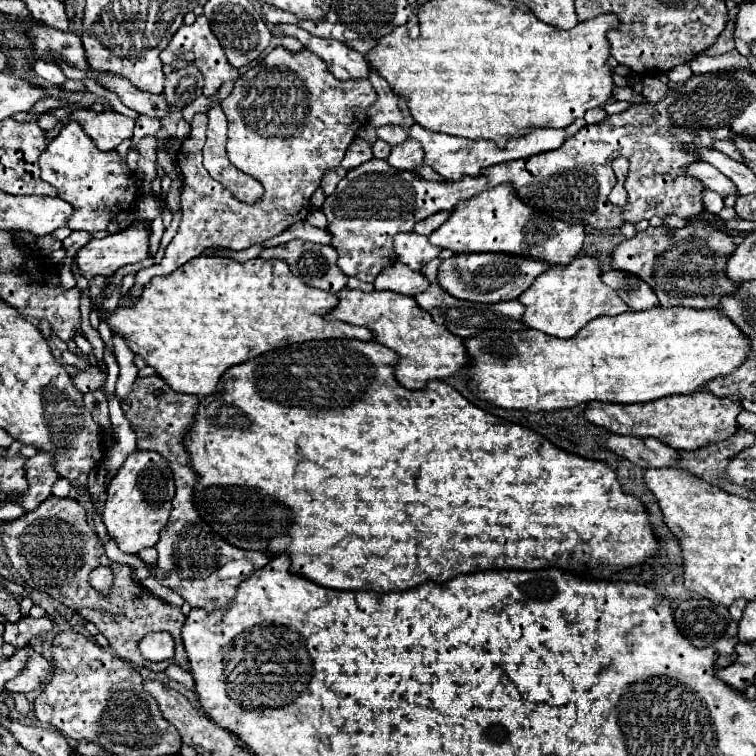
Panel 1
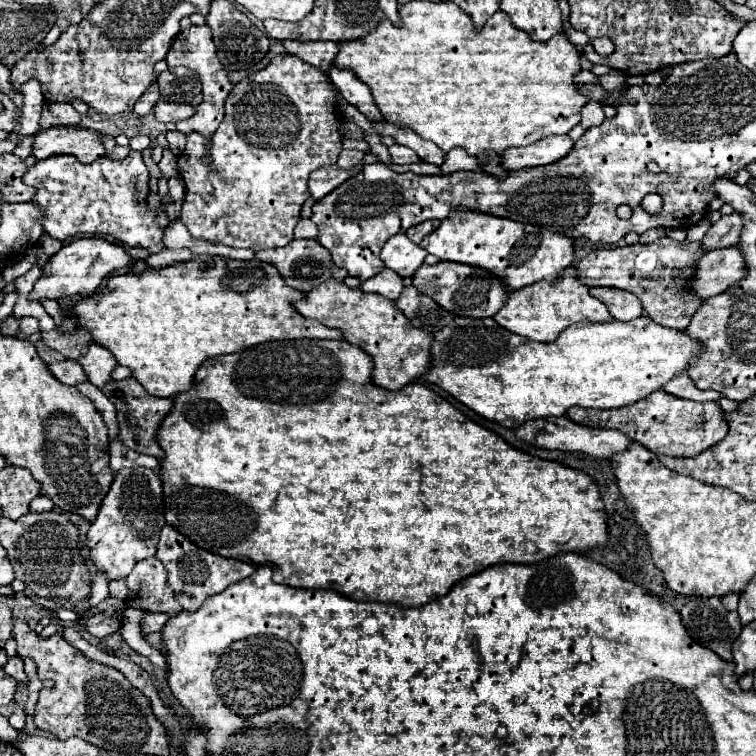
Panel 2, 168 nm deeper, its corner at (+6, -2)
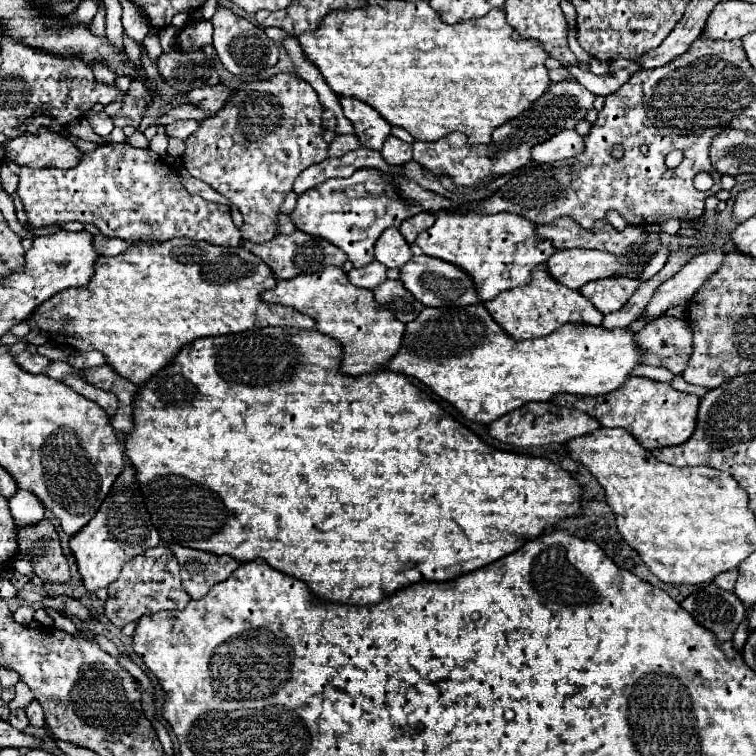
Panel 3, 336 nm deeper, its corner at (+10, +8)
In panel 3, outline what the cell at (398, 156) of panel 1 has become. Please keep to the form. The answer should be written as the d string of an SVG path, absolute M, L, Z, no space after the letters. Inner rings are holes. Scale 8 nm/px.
M389 136L383 144L383 150L381 150L381 156L385 158L387 164L405 164L411 160L411 144L395 138L395 136Z

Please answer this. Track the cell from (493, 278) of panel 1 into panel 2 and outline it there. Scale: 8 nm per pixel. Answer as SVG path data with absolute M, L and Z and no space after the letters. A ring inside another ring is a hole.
M437 262L435 266L423 264L413 274L413 284L421 288L421 294L433 298L447 312L455 316L469 316L469 318L495 316L503 308L509 296L507 288L501 284L499 278L491 276L489 272L481 268L473 268L473 266L457 264L457 262Z

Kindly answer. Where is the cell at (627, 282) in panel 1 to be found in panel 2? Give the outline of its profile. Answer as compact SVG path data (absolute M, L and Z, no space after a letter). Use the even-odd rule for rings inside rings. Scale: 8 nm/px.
M591 288L591 294L597 296L597 300L601 300L611 316L615 320L621 320L621 322L629 322L633 318L639 318L643 314L643 306L641 306L641 300L627 292L627 290L617 290L617 288Z

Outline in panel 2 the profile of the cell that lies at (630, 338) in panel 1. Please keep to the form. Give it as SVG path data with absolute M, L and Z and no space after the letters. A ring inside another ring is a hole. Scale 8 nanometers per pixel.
M639 316L631 322L577 322L565 328L559 338L549 344L521 338L501 328L493 318L455 318L433 334L431 368L421 378L443 388L481 418L497 422L505 428L517 428L525 420L561 416L571 406L621 408L635 404L651 392L661 390L673 376L685 372L689 360L699 352L701 344L691 340L685 332L663 328L649 320L649 316Z

